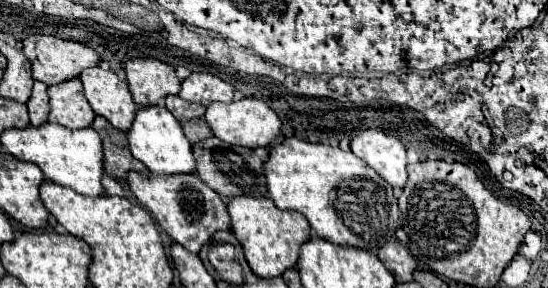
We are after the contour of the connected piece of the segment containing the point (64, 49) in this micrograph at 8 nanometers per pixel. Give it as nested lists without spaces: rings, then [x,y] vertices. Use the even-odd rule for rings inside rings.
[[[53,35],[27,37],[23,41],[23,53],[33,65],[33,79],[47,85],[73,79],[81,69],[95,67],[99,63],[95,49]]]

